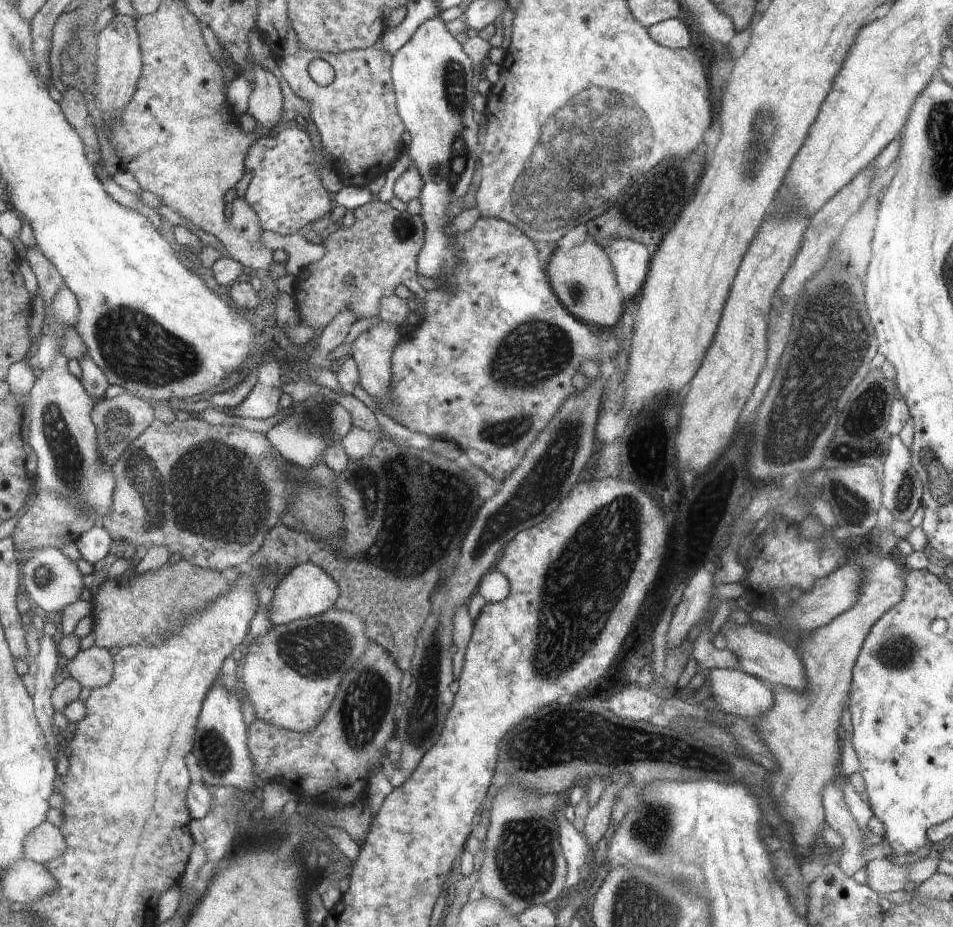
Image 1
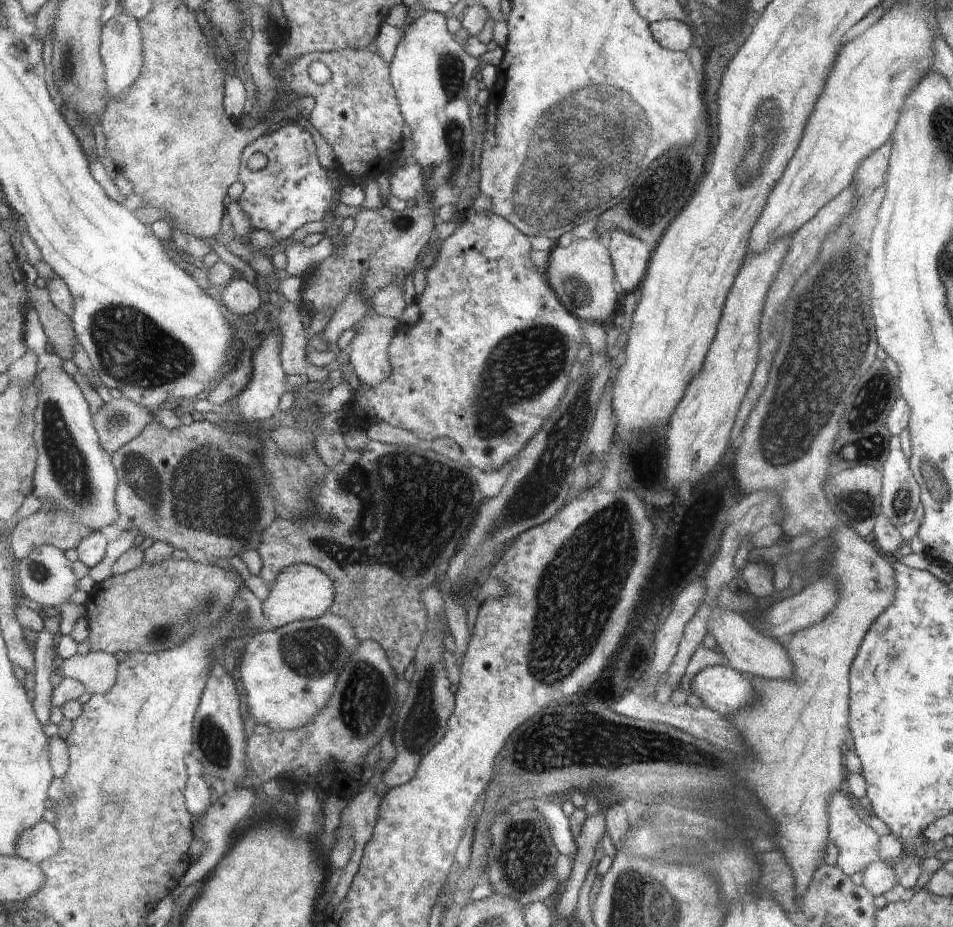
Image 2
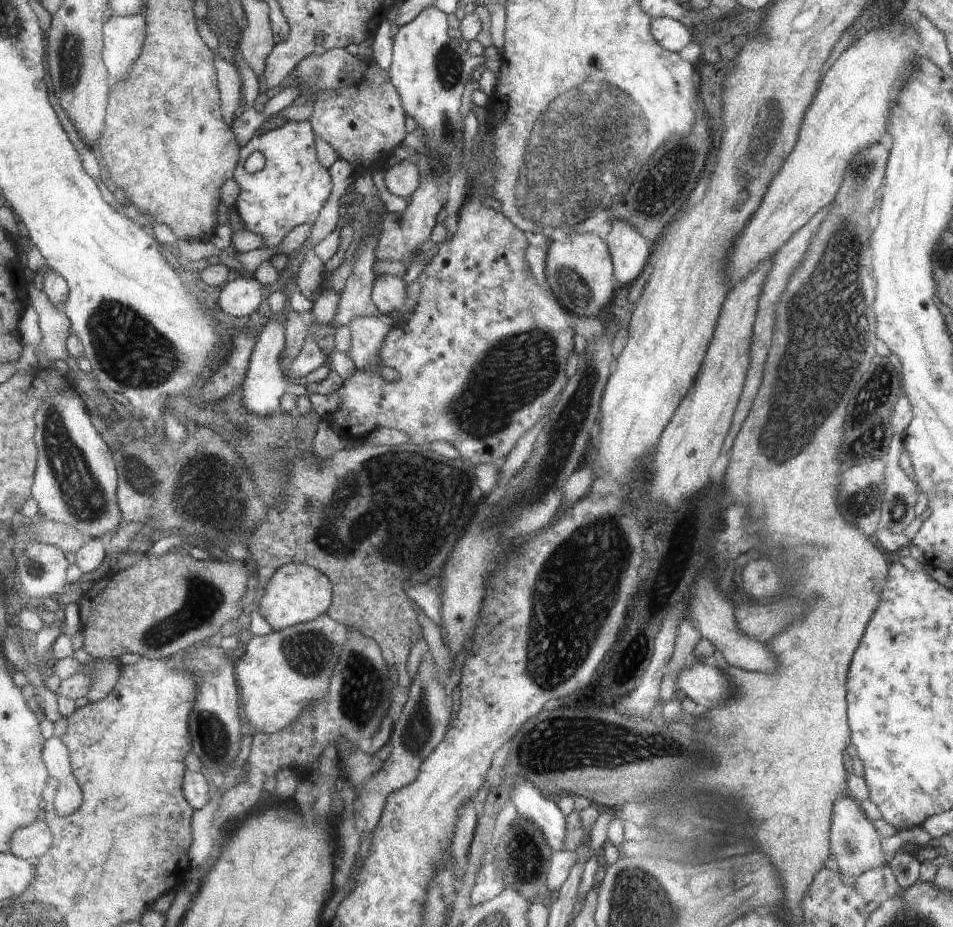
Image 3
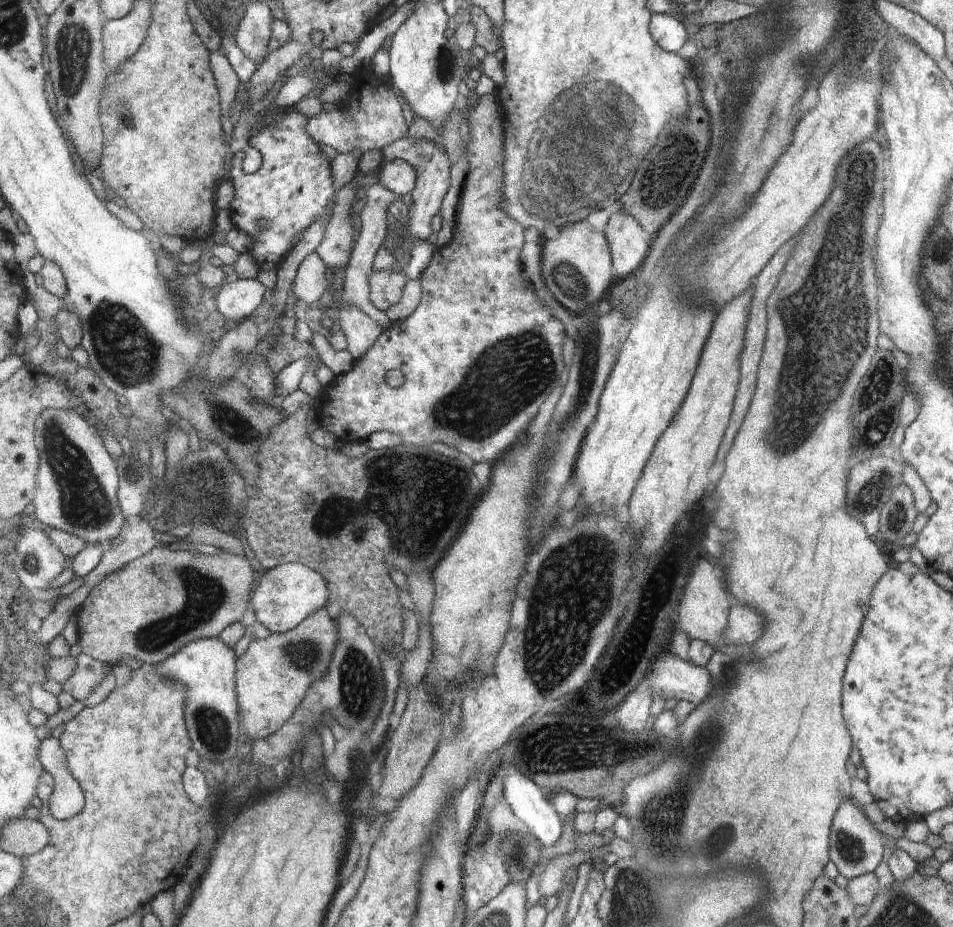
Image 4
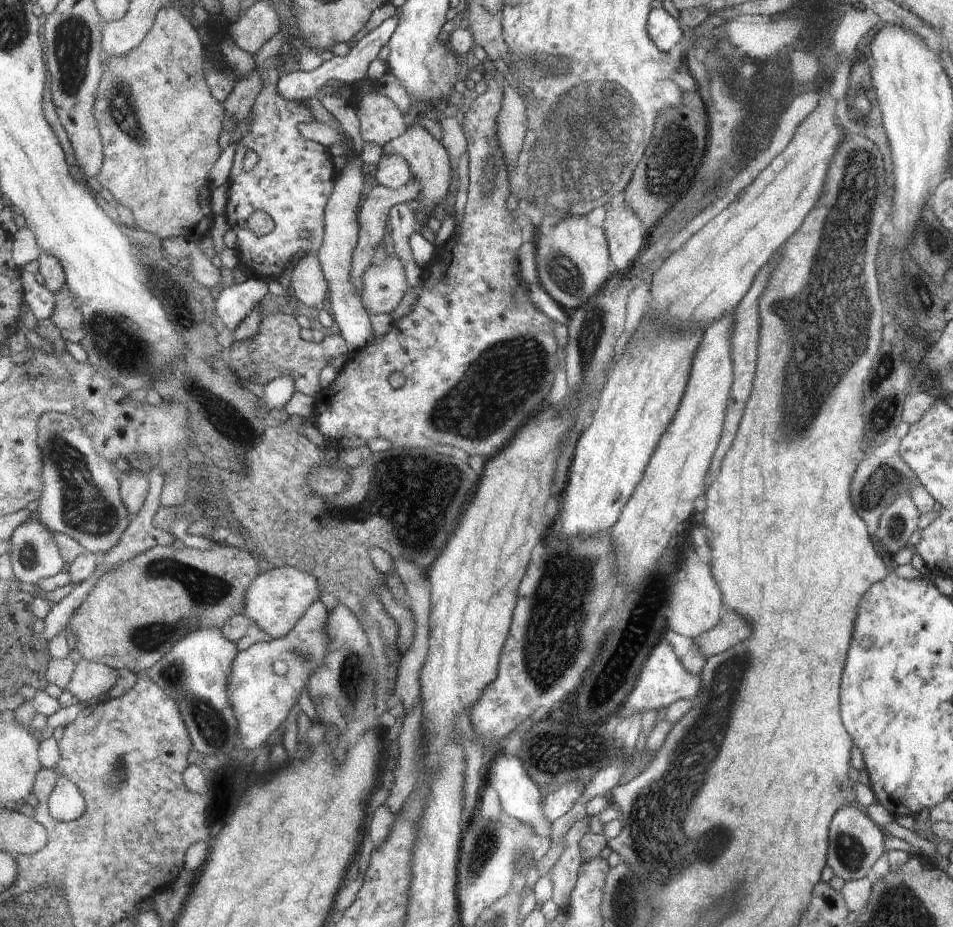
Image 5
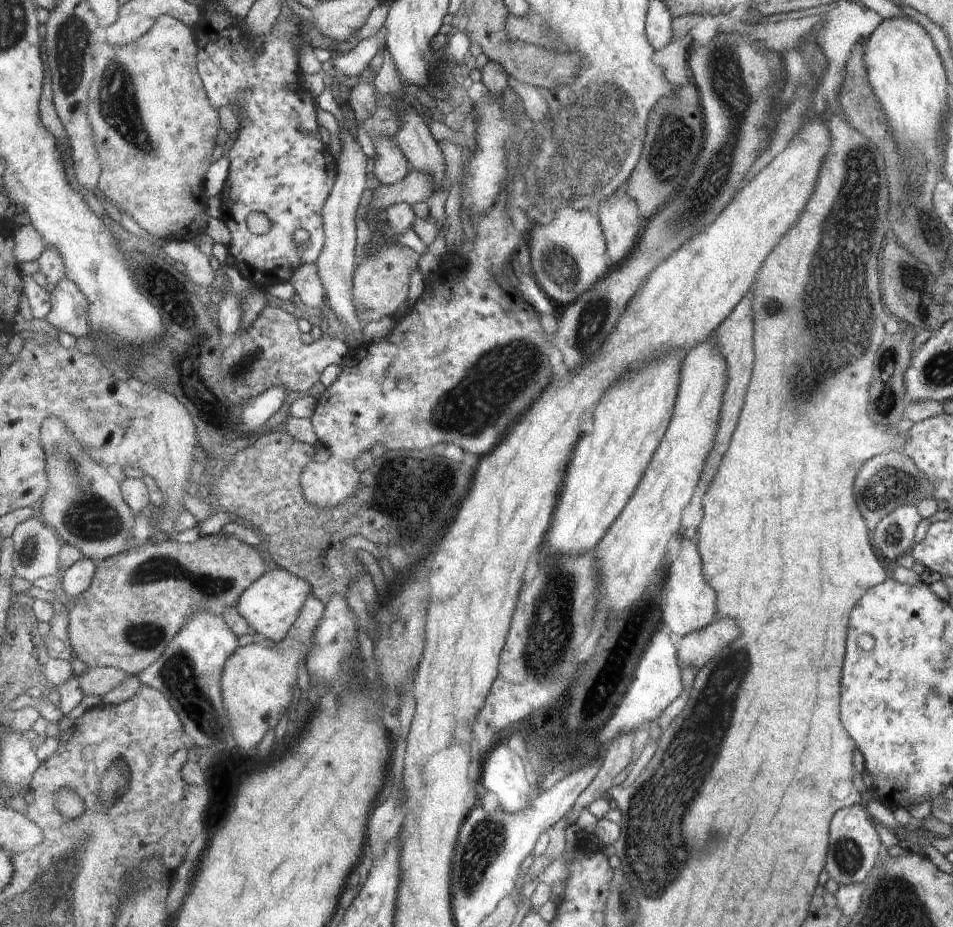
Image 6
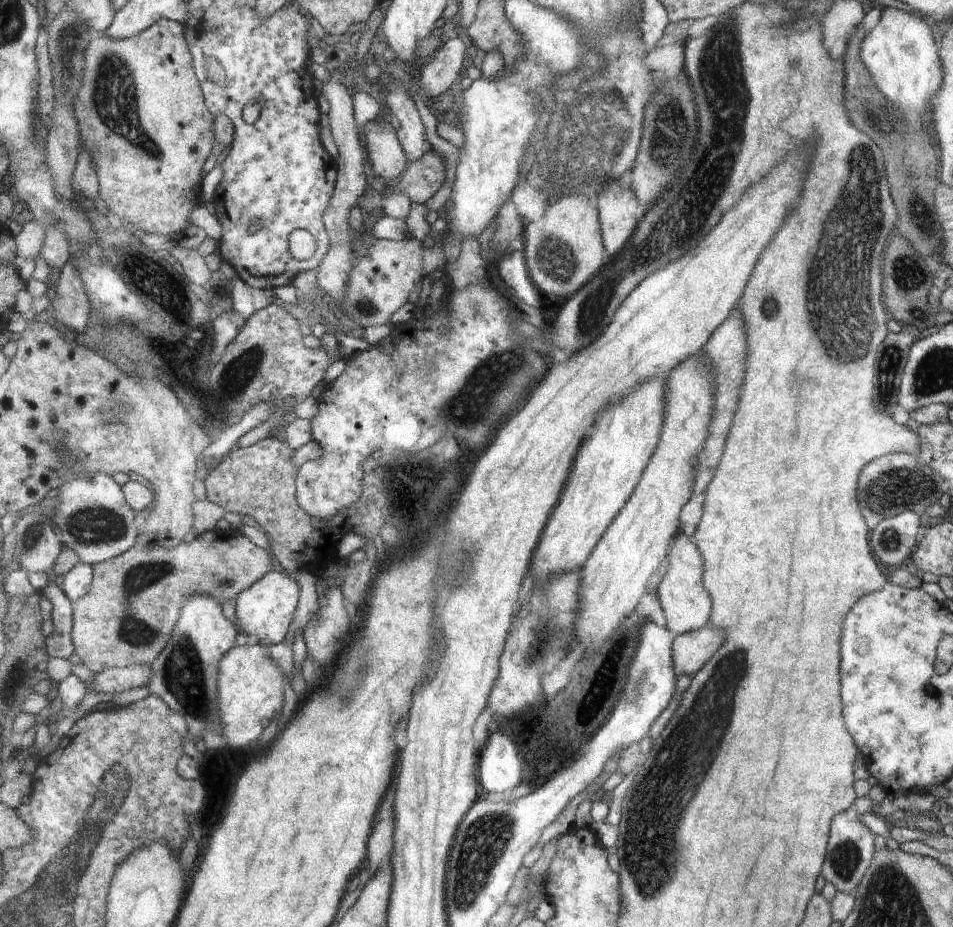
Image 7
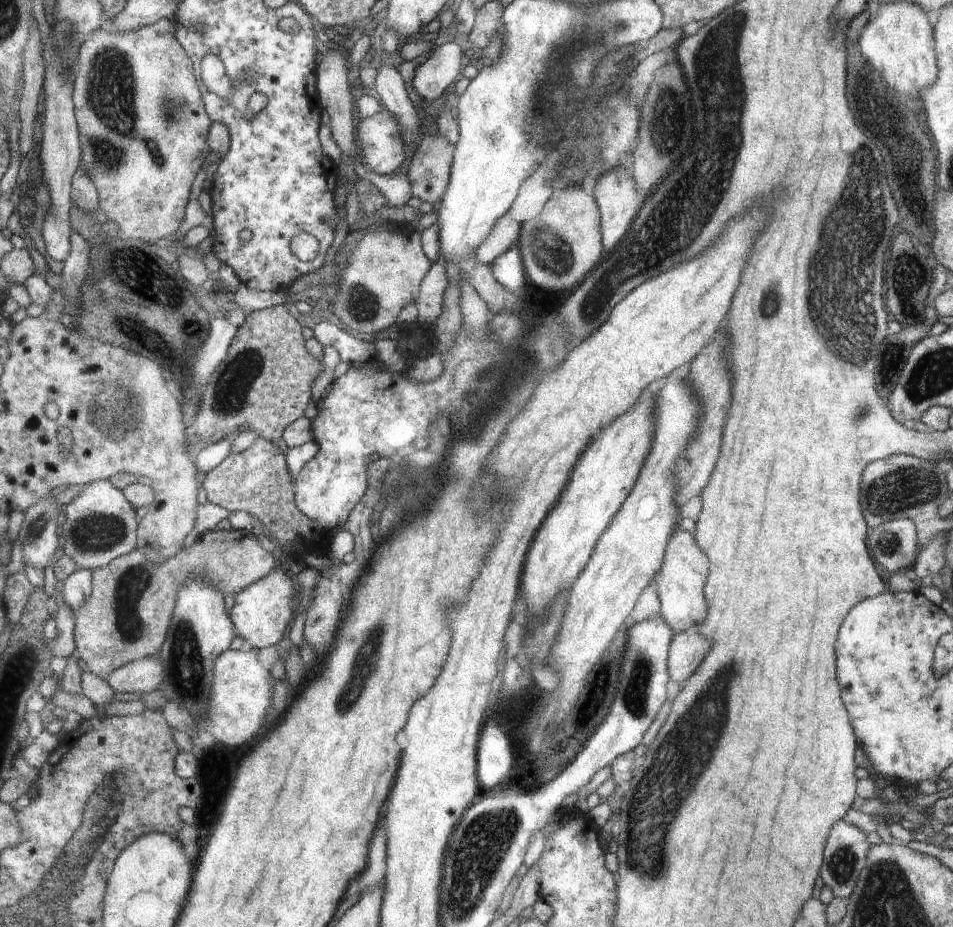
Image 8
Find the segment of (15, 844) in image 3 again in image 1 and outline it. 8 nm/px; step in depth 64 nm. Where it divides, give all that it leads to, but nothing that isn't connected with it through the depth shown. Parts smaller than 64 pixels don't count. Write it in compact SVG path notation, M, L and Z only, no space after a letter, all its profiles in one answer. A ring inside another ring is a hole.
M46 821L36 834L31 834L27 842L27 858L46 865L62 858L68 850L68 840L64 832L52 822Z

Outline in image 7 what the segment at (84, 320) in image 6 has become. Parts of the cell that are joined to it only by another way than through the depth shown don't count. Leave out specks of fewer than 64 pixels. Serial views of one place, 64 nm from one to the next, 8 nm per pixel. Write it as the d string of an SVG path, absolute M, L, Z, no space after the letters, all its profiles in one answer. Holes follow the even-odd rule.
M73 260L56 280L56 298L52 301L54 312L51 318L55 318L54 322L64 330L70 328L80 334L89 330L93 310L87 287Z

